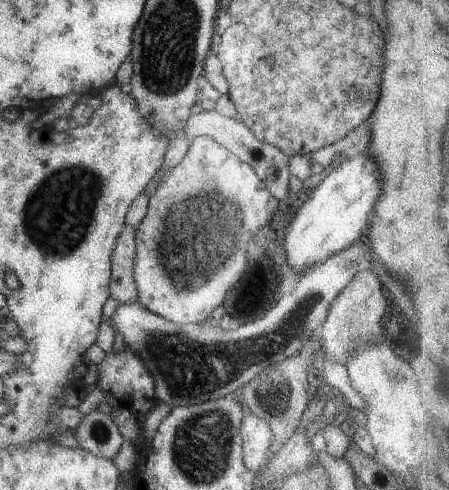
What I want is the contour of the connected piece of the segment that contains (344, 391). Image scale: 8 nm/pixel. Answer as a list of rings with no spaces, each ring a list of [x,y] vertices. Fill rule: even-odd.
[[[324,353],[322,362],[322,378],[331,388],[337,389],[344,401],[351,408],[357,408],[358,411],[365,409],[365,402],[362,402],[360,396],[350,386],[350,380],[346,371],[346,366],[337,361],[326,358]]]

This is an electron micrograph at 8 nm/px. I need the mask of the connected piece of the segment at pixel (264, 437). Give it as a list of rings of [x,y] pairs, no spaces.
[[[245,411],[239,432],[242,438],[242,459],[245,468],[256,474],[256,470],[266,457],[272,437],[271,429],[262,418]]]

